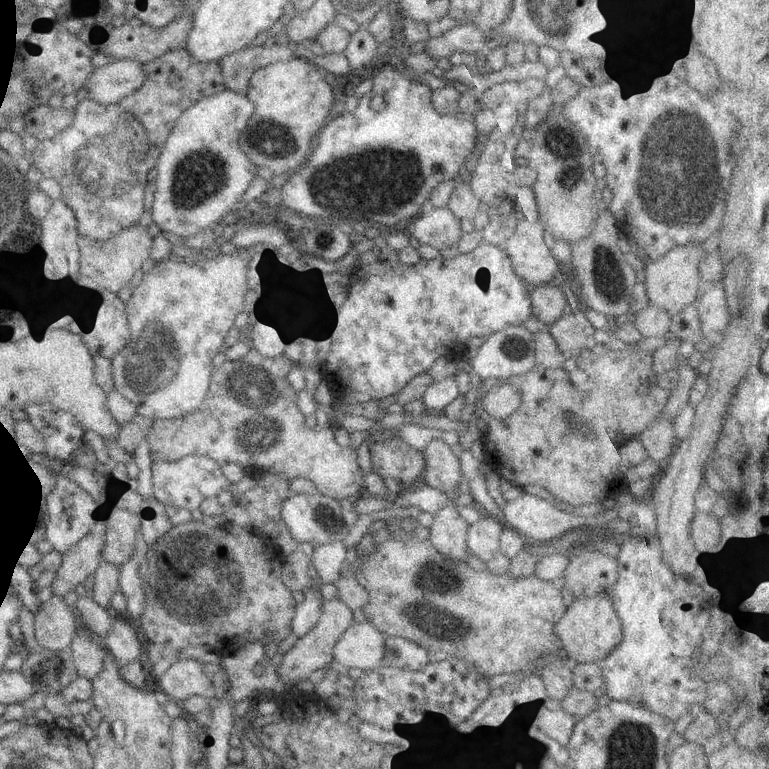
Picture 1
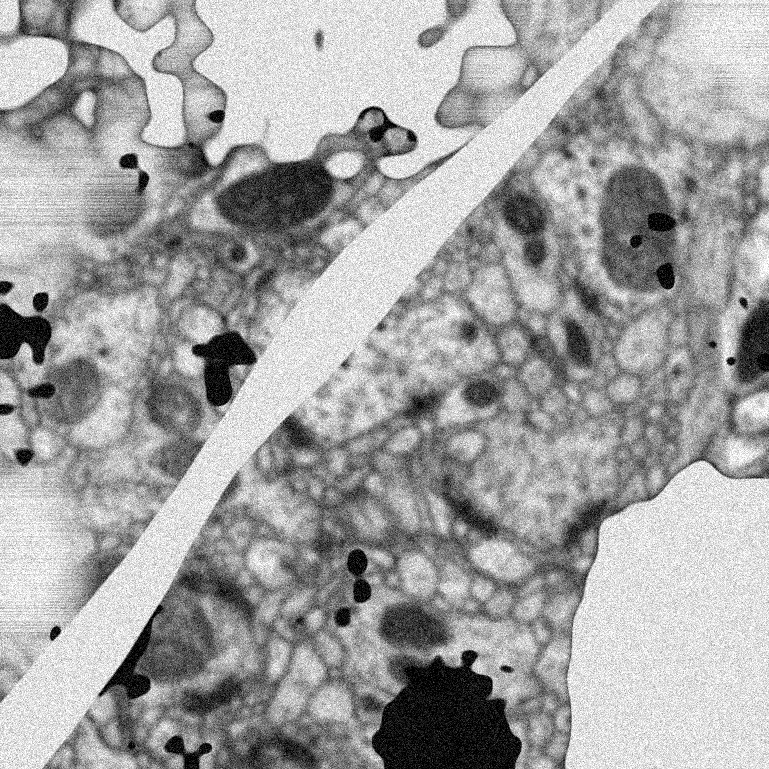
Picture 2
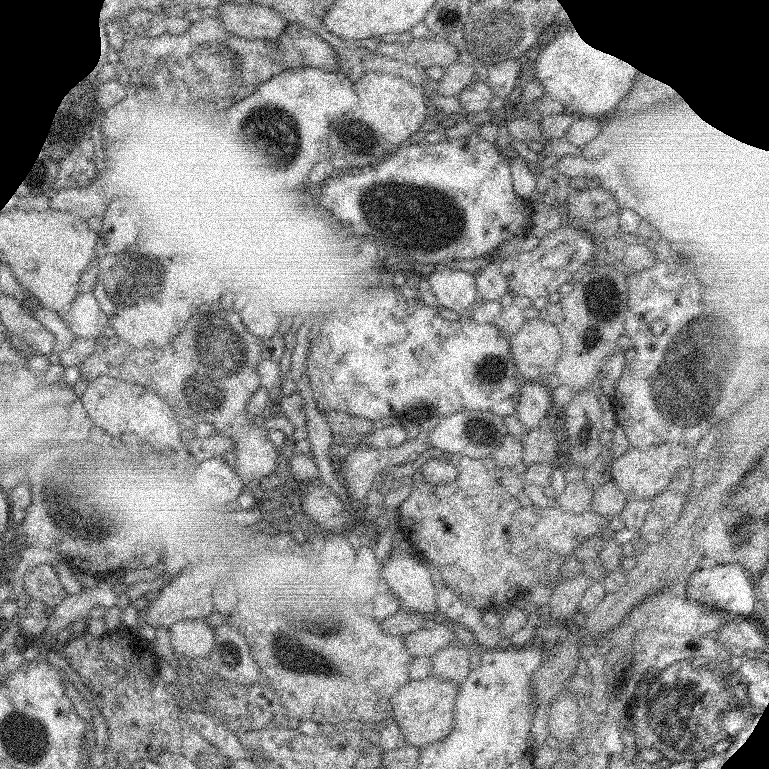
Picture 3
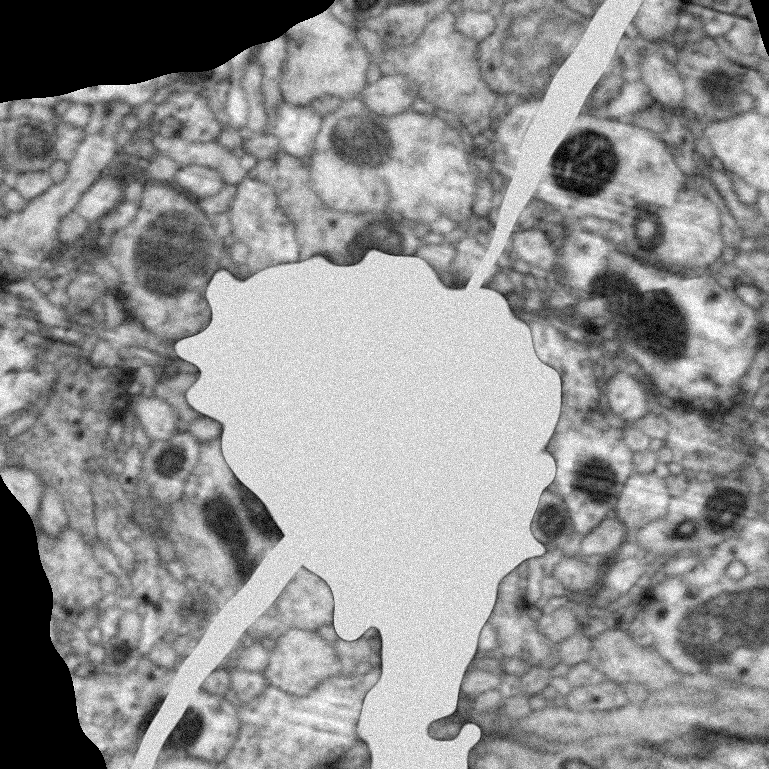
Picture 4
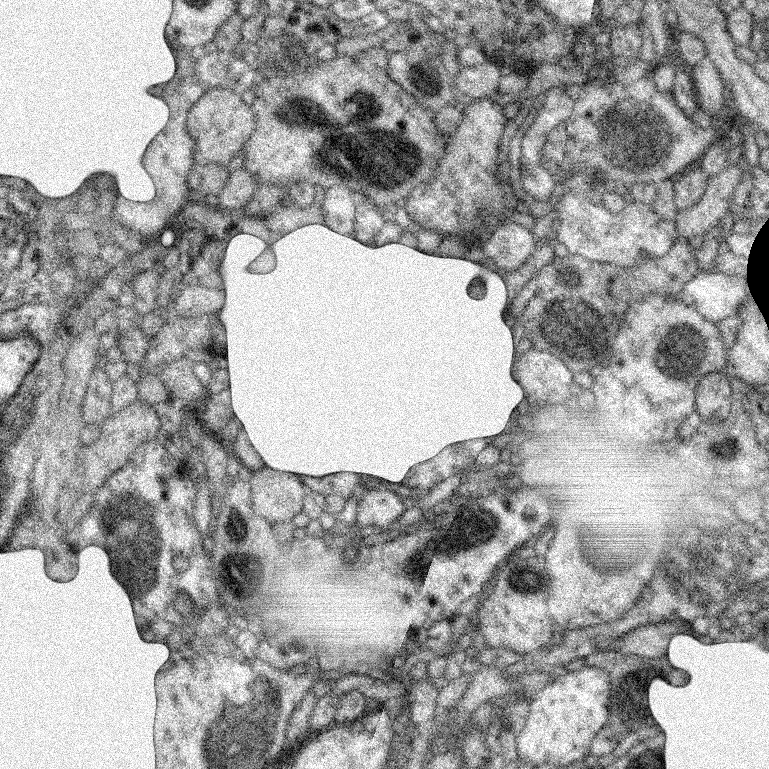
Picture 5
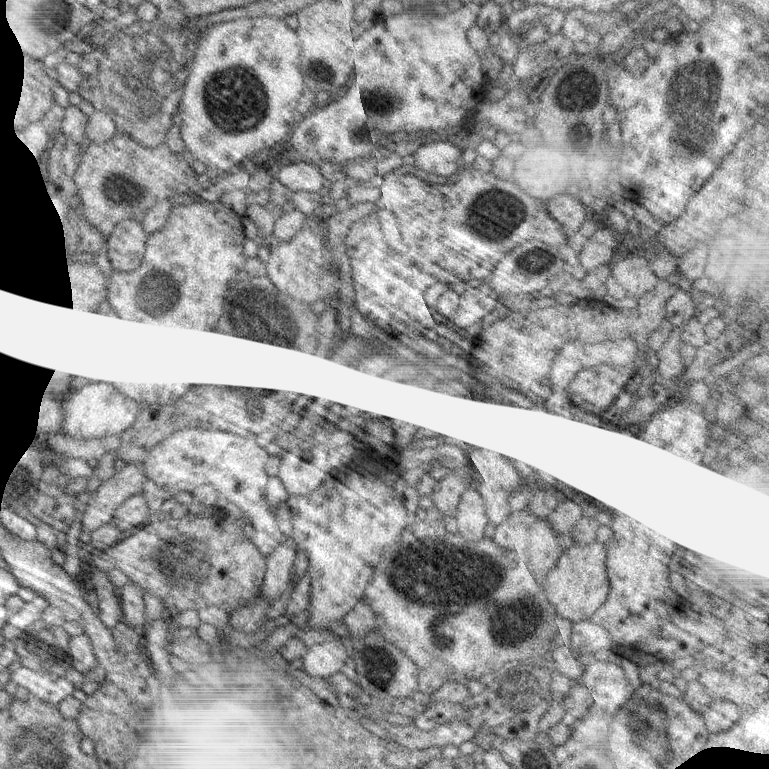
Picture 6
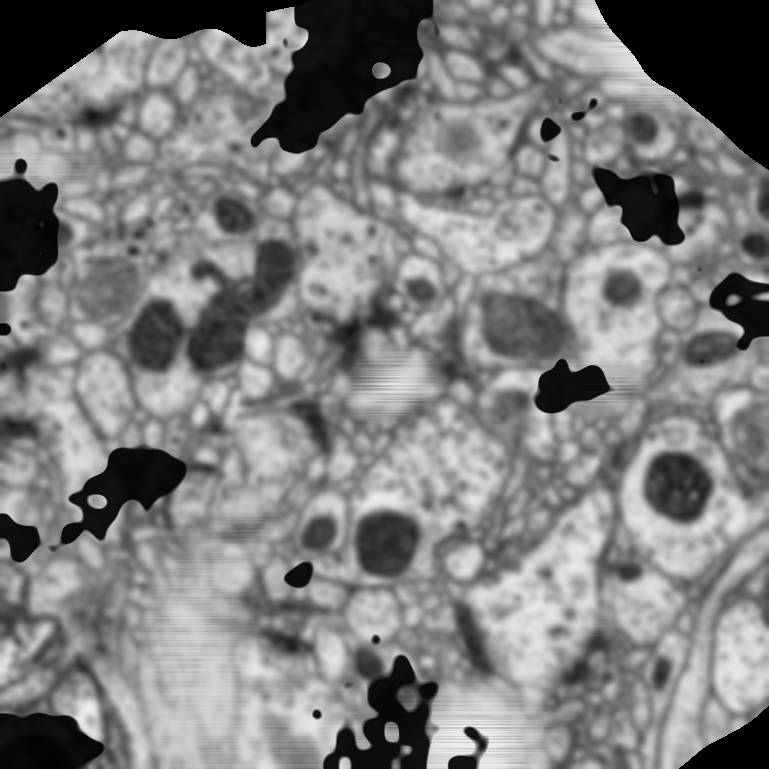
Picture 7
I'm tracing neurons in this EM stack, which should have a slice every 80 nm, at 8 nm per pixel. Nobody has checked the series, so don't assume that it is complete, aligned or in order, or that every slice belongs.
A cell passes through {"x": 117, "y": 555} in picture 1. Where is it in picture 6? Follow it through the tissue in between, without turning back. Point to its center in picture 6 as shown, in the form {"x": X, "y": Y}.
{"x": 130, "y": 513}

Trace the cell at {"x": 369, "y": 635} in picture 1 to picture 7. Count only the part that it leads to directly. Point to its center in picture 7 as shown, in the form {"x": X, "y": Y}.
{"x": 289, "y": 158}

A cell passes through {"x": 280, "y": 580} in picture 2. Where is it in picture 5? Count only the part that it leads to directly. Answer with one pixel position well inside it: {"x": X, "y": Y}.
{"x": 511, "y": 245}

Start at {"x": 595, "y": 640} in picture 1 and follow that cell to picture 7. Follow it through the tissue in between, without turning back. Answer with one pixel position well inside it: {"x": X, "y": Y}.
{"x": 103, "y": 387}

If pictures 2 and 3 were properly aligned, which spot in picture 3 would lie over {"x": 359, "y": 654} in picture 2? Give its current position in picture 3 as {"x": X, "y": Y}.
{"x": 245, "y": 606}

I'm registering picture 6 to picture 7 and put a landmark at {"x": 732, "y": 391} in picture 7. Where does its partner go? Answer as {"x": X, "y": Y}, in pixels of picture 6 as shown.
{"x": 136, "y": 137}

